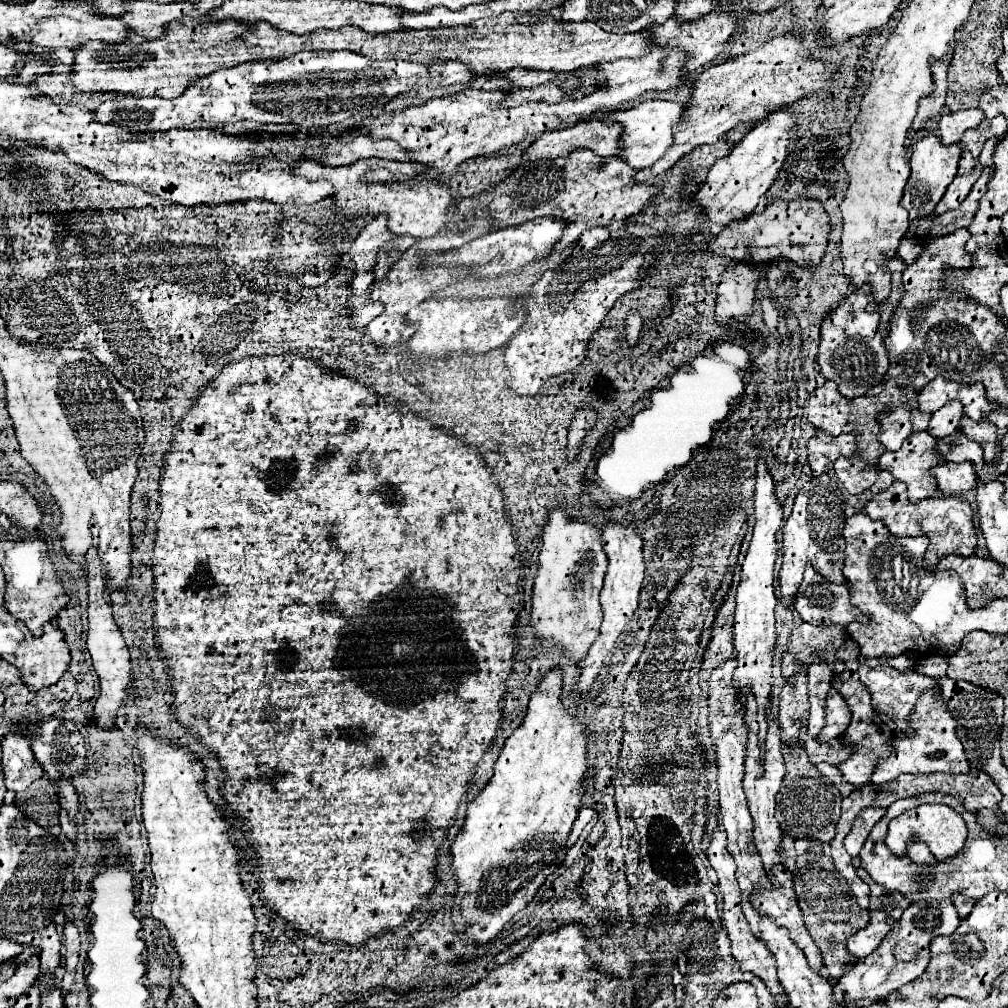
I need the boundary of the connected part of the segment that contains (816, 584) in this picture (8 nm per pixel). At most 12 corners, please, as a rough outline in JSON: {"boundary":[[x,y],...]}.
{"boundary":[[807,565],[795,611],[813,625],[869,619],[835,585]]}

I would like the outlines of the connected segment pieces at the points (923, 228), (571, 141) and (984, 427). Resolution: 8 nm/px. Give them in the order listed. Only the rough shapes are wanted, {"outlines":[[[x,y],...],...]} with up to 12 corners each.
{"outlines":[[[983,147],[979,161],[983,175],[957,211],[911,221],[911,231],[927,241],[967,227],[977,203],[987,191],[991,175],[991,147]],[[603,119],[547,131],[521,155],[567,157],[575,149],[619,155],[621,125]],[[963,417],[961,431],[983,447],[987,465],[995,461],[997,429],[987,419]]]}

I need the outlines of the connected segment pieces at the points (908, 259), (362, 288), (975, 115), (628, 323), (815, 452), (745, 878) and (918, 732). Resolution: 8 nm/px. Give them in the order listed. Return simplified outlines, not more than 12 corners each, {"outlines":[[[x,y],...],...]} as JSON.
{"outlines":[[[909,237],[901,241],[897,255],[905,263],[919,257],[923,245]],[[373,273],[353,281],[349,327],[365,327],[381,313],[381,303],[367,299]],[[981,109],[947,113],[939,121],[941,143],[959,143],[983,121]],[[639,313],[627,315],[625,333],[627,341],[637,341],[643,319]],[[817,431],[807,443],[813,475],[831,473],[839,457],[857,453],[853,432]],[[735,659],[709,675],[709,731],[719,811],[737,863],[742,909],[769,887],[741,787],[747,729],[735,701]],[[923,693],[913,737],[893,755],[871,781],[901,773],[967,773],[969,761],[941,695]]]}

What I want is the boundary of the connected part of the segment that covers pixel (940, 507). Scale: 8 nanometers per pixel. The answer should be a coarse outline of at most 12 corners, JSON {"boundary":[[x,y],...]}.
{"boundary":[[893,481],[865,507],[897,535],[927,535],[925,563],[977,553],[975,511],[961,495],[907,501]]}

